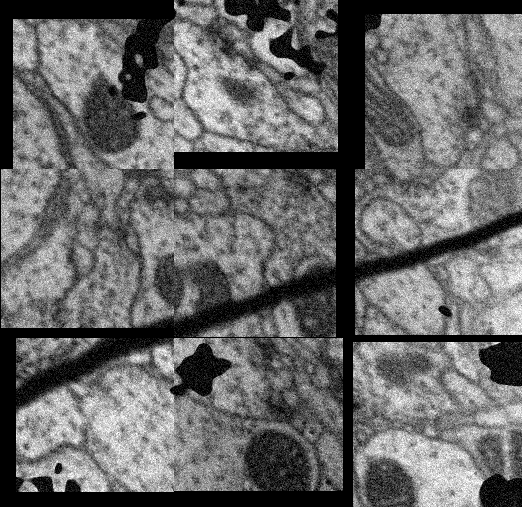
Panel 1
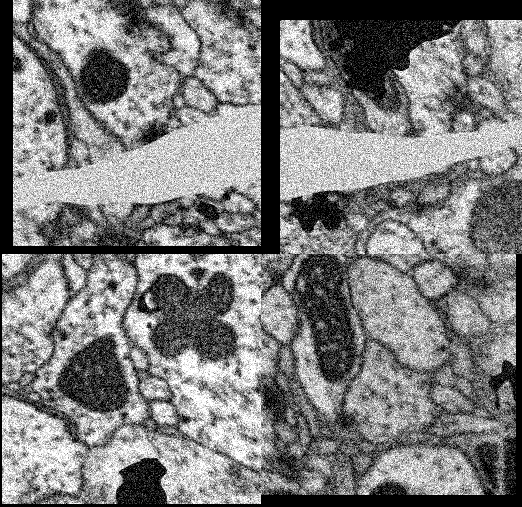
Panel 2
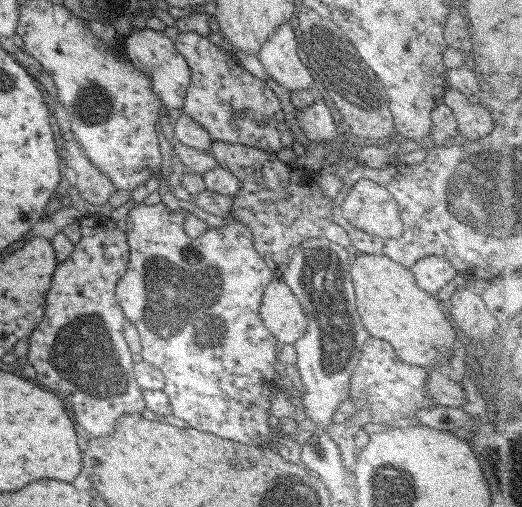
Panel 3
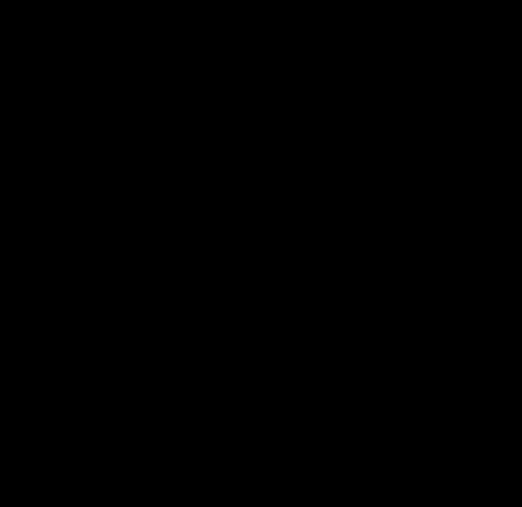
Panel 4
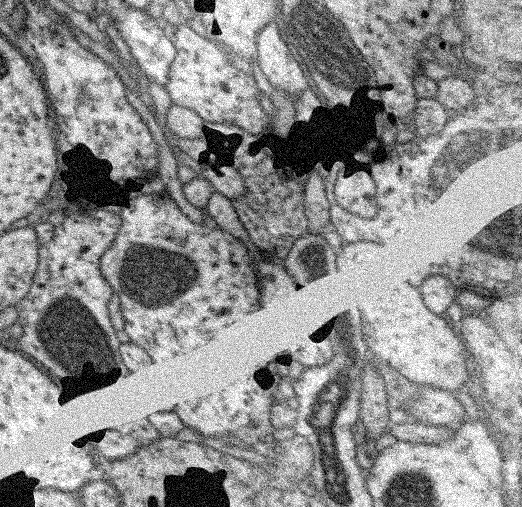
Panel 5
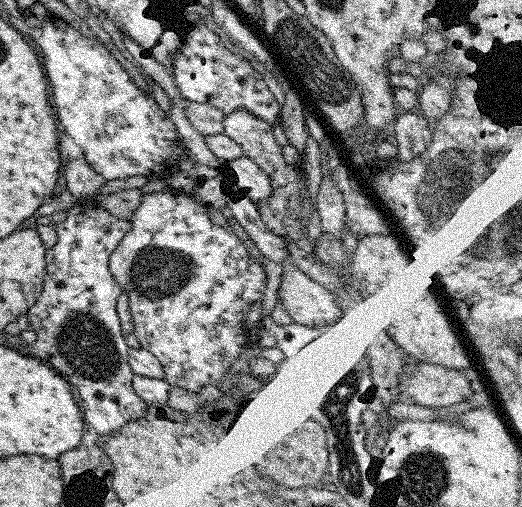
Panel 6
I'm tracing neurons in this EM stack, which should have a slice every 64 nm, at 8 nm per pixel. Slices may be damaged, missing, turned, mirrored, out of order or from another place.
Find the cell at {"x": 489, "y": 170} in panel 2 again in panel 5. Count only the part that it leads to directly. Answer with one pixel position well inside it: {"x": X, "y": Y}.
{"x": 455, "y": 92}

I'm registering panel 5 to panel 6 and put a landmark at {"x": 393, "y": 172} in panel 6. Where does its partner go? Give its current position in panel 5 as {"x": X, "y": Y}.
{"x": 410, "y": 154}

